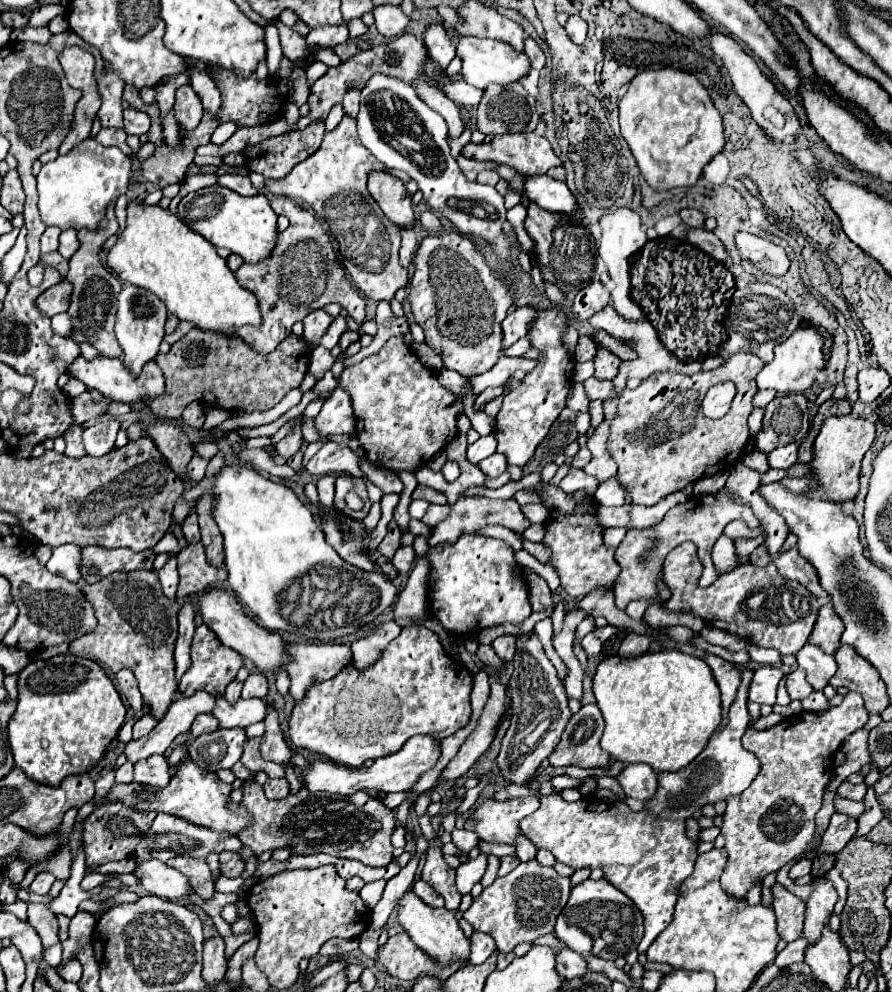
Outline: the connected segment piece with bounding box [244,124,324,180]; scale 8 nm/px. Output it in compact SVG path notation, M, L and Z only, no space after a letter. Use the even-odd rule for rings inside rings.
M312 124L300 132L288 132L264 140L258 146L244 150L246 166L264 178L284 178L296 164L306 160L320 148L324 138L324 124Z

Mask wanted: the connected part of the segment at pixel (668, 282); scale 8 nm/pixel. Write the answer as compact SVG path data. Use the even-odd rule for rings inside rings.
M664 236L648 240L648 244L632 256L630 276L632 298L660 332L666 348L672 348L682 360L704 360L718 354L720 344L726 340L722 320L736 290L734 278L724 264L706 256L686 240Z

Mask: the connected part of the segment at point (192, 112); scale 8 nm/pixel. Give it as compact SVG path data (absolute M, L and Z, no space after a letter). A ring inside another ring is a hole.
M184 84L176 90L176 104L174 104L176 120L182 128L196 128L202 118L202 100L194 92L190 84Z

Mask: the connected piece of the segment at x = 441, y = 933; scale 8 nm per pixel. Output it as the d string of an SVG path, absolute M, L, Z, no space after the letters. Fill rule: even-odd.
M412 890L406 892L398 900L396 912L398 912L398 916L396 916L398 924L404 928L404 932L408 932L412 936L412 940L424 952L428 952L438 964L448 964L450 960L468 960L470 942L468 942L468 938L464 938L464 932L458 926L456 912L450 912L446 908L432 908L432 906L424 904L422 900L418 900L418 896Z

